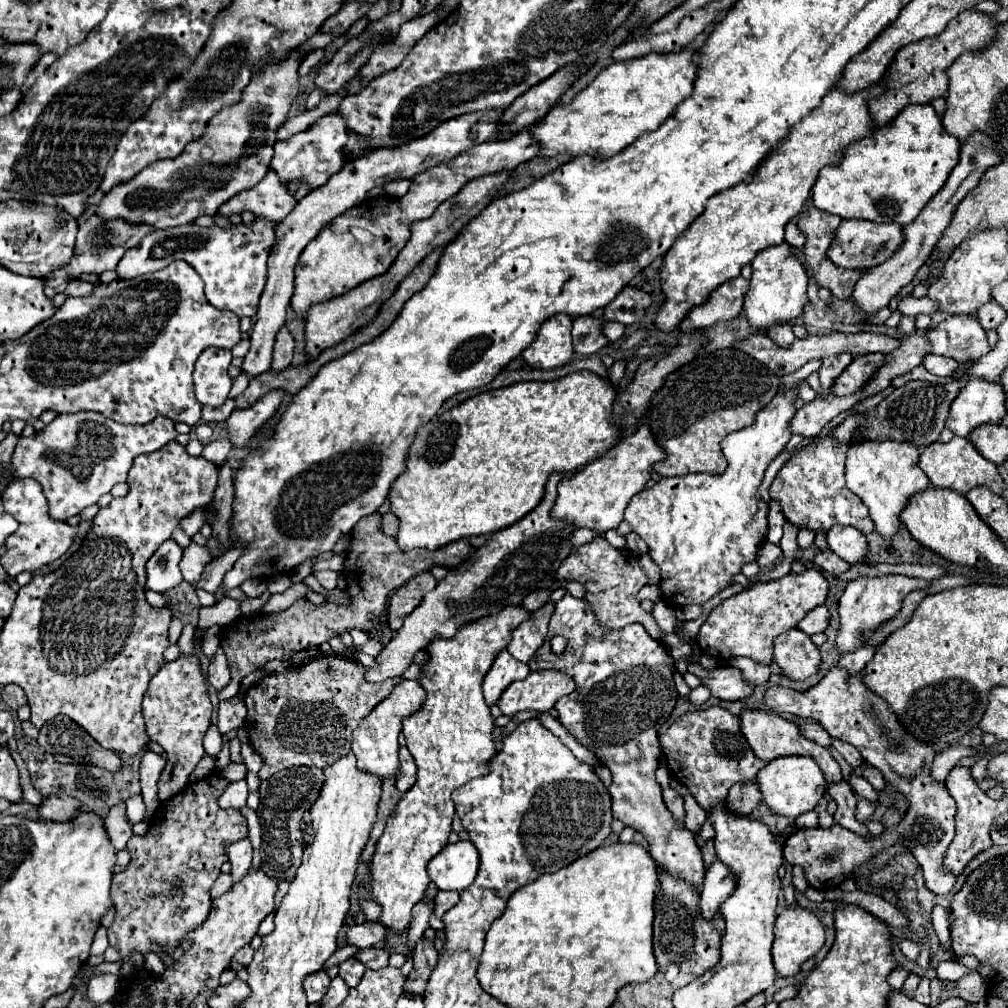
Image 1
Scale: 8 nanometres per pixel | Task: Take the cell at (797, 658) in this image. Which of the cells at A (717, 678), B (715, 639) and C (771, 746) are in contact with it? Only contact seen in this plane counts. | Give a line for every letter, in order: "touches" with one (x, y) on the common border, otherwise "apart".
A: apart
B: touches (775, 637)
C: apart

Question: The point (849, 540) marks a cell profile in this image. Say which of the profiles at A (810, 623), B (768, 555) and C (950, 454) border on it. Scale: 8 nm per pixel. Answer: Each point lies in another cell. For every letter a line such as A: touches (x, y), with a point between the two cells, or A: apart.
A: apart
B: apart
C: apart

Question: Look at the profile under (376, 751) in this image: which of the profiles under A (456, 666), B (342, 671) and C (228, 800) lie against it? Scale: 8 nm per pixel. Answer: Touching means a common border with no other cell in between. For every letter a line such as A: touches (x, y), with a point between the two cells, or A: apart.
A: touches (421, 704)
B: touches (369, 713)
C: apart

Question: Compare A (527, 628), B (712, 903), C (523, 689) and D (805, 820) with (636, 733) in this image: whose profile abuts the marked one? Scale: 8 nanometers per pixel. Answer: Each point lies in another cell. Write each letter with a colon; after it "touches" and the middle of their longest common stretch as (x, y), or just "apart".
A: touches (545, 634)
B: touches (703, 880)
C: touches (565, 673)
D: apart

